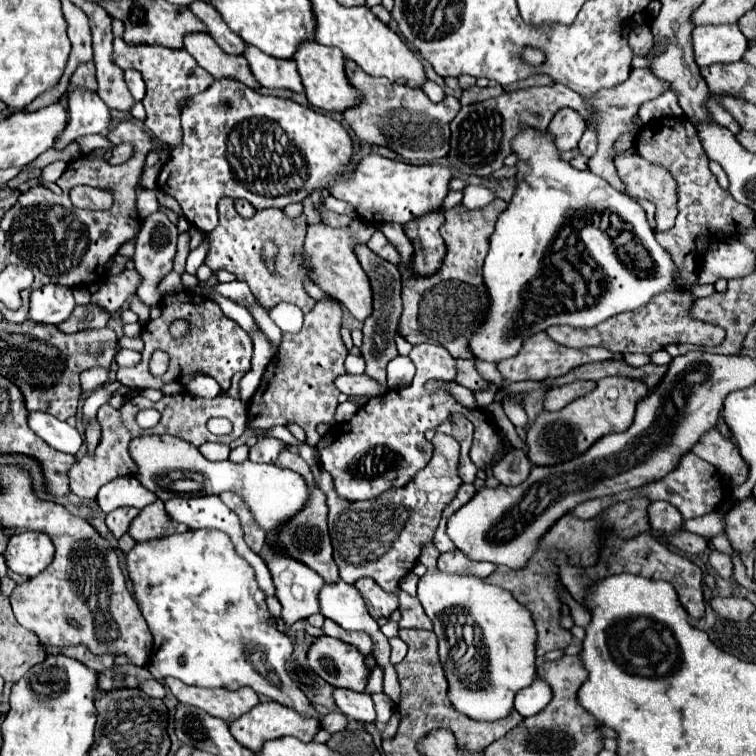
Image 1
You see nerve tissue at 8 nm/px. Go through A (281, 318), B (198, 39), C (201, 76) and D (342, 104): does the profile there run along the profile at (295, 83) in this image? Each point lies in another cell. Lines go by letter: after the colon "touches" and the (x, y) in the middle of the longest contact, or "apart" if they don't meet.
A: apart
B: touches (251, 71)
C: apart
D: touches (299, 75)

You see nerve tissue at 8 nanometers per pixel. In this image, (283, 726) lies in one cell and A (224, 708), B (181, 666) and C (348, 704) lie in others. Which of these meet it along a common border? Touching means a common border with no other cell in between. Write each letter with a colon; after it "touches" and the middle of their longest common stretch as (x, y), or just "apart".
A: touches (245, 713)
B: touches (294, 709)
C: apart

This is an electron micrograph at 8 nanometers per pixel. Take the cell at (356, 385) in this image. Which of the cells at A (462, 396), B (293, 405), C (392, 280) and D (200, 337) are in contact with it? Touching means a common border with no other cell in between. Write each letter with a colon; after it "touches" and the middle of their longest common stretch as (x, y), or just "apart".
A: apart
B: touches (335, 383)
C: touches (374, 379)
D: apart

